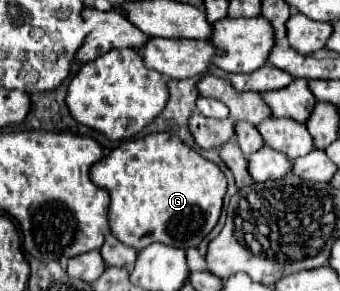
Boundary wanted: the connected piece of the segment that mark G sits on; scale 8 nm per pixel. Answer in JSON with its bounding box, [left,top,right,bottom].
[91,133,227,251]

